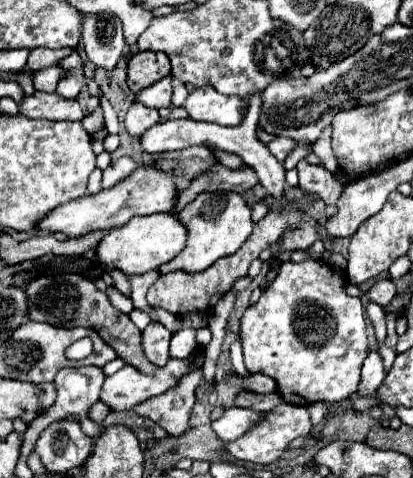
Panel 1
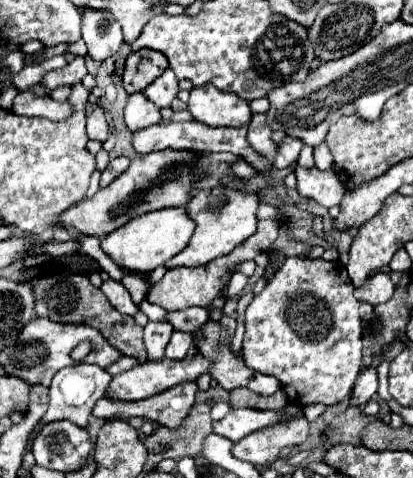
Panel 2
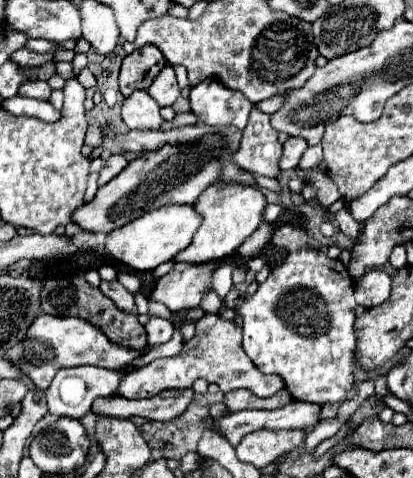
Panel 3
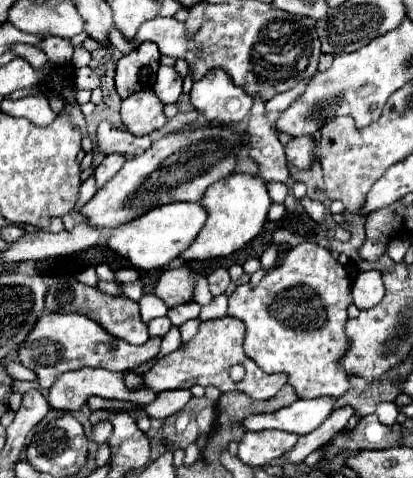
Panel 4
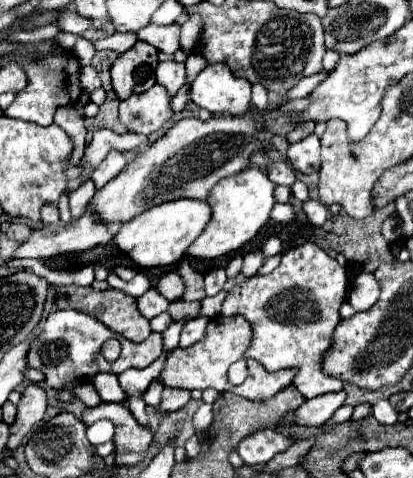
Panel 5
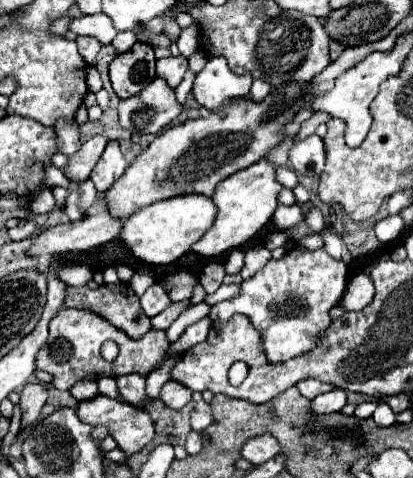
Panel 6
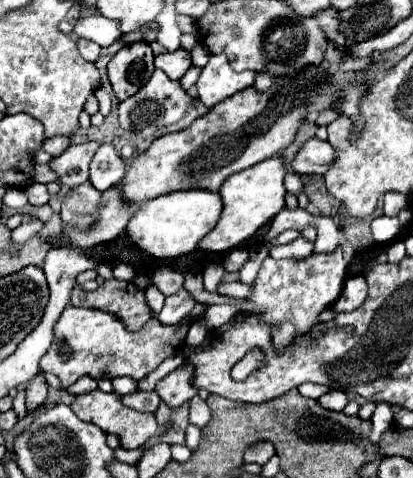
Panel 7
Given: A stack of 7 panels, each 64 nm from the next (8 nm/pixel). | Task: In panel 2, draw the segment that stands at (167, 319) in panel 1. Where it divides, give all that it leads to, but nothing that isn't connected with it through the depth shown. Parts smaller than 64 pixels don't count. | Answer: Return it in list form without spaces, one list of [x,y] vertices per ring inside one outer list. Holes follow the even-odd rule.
[[[146,298],[142,300],[142,304],[140,304],[140,310],[150,318],[150,320],[166,320],[166,310],[164,308],[160,308],[160,306],[154,306],[154,304],[150,304]]]

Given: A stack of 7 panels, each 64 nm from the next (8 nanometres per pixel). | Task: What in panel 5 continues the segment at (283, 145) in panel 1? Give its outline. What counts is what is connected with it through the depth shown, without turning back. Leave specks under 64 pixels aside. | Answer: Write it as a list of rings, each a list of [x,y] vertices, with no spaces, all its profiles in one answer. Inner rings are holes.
[[[310,134],[308,138],[292,144],[288,148],[288,160],[294,170],[302,174],[312,174],[320,170],[322,156],[320,156],[320,138],[316,134]]]

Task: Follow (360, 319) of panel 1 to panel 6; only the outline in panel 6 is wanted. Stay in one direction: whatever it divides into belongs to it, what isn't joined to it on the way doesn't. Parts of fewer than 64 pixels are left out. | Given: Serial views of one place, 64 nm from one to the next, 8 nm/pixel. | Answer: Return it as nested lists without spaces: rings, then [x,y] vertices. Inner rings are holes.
[[[294,248],[280,260],[268,260],[260,272],[242,282],[240,296],[214,304],[208,316],[212,322],[216,322],[226,321],[236,312],[246,314],[262,334],[268,362],[276,364],[316,346],[318,334],[332,322],[328,312],[340,302],[344,290],[346,264],[342,260],[334,260],[324,250],[308,252]],[[304,380],[304,382],[298,382],[296,388],[300,390],[302,396],[306,396],[308,400],[314,400],[318,394],[328,392],[328,390],[332,390],[334,386],[332,386],[332,384],[326,384],[326,382],[318,382],[318,380]]]

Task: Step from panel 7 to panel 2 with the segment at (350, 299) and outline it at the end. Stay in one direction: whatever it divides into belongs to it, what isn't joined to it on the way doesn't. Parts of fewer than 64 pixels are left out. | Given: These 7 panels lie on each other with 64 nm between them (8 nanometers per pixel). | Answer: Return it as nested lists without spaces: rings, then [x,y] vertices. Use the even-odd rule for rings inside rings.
[[[376,272],[362,286],[354,290],[354,296],[358,302],[368,302],[372,306],[378,306],[388,302],[392,298],[392,292],[394,292],[394,284],[390,276],[384,272]]]

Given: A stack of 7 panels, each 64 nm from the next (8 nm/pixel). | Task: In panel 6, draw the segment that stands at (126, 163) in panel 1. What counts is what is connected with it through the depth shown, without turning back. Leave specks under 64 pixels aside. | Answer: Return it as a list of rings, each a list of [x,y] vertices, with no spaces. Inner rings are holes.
[[[110,142],[110,144],[104,148],[98,164],[94,166],[94,170],[92,170],[92,174],[90,174],[90,180],[94,182],[96,190],[98,190],[100,194],[104,194],[104,192],[124,174],[126,166],[128,166],[128,164],[126,164],[126,160],[124,160],[124,154],[122,154],[118,142]]]

